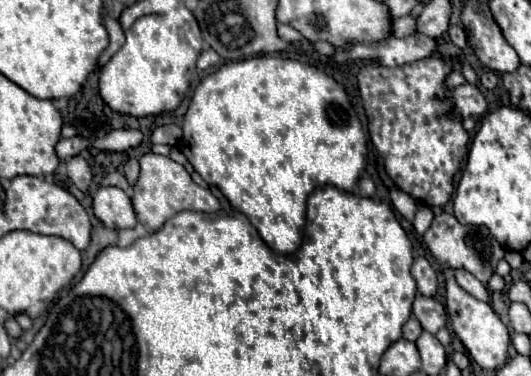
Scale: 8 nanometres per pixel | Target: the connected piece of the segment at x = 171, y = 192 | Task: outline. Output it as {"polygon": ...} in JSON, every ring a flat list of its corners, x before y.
{"polygon":[[145,154,141,160,141,172,139,172,139,180,135,182,133,186,133,208,135,208,135,214,137,214,137,220,139,224,151,234,151,232,157,232,159,228,163,228,163,224,183,212,183,210,191,210,191,212,217,212,221,208,219,200,207,190,207,188,201,188,199,184,195,184,191,180,191,176,187,174,187,170,173,162,171,158,167,156,159,156,159,154]]}

